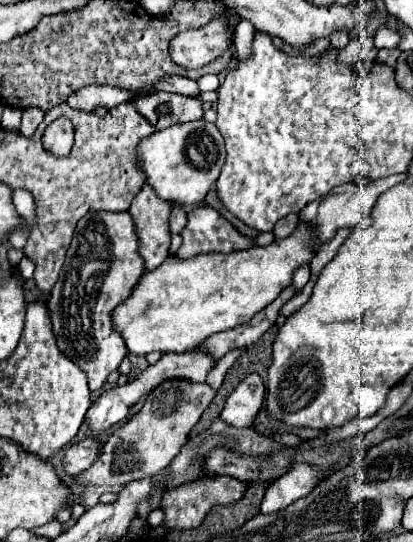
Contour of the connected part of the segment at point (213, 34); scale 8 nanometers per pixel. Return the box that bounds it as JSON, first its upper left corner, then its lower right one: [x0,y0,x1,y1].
[171,20,233,66]

